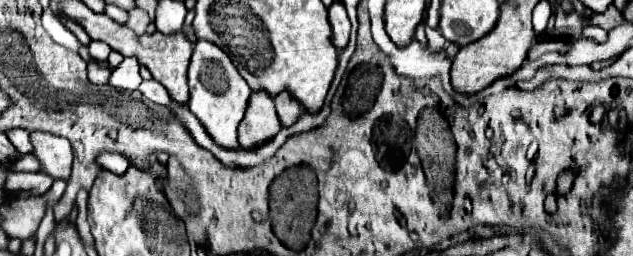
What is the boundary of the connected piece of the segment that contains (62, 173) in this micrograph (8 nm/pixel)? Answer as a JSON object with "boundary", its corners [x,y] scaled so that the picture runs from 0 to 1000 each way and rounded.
{"boundary":[[[54,516],[47,523],[47,547],[54,570],[54,609],[66,641],[66,672],[85,703],[107,703],[114,648],[114,570],[107,547],[95,531],[76,531],[73,516]]]}

